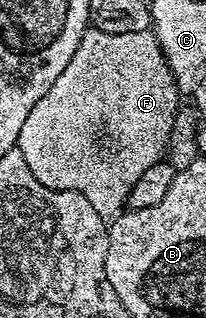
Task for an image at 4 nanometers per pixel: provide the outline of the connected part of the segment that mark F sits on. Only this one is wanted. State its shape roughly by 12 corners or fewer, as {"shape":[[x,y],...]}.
{"shape":[[88,28],[17,148],[104,219],[181,108],[146,33]]}

